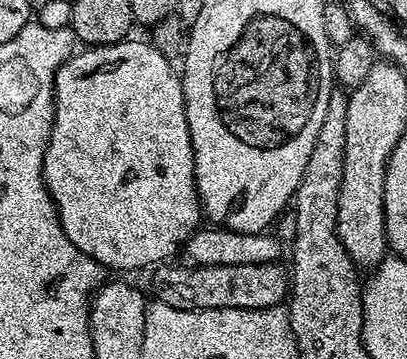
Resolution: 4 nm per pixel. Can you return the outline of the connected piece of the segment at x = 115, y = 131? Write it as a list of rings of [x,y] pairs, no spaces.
[[[124,40],[122,42],[114,42],[108,46],[92,46],[90,48],[80,49],[67,59],[67,63],[60,70],[55,72],[55,123],[51,126],[51,139],[47,142],[47,150],[43,154],[43,183],[47,186],[47,191],[51,194],[51,199],[55,202],[55,211],[59,213],[59,223],[63,226],[65,236],[69,236],[69,240],[81,252],[85,252],[93,260],[97,260],[108,271],[111,270],[139,270],[142,266],[148,268],[154,267],[156,264],[163,264],[168,261],[167,258],[175,249],[182,247],[187,239],[200,229],[201,222],[201,203],[199,201],[199,193],[195,187],[195,161],[193,160],[193,148],[191,147],[191,137],[189,136],[189,124],[185,116],[185,100],[183,98],[183,84],[180,75],[171,67],[172,63],[165,57],[160,50],[155,49],[150,41],[131,42],[132,40]]]

